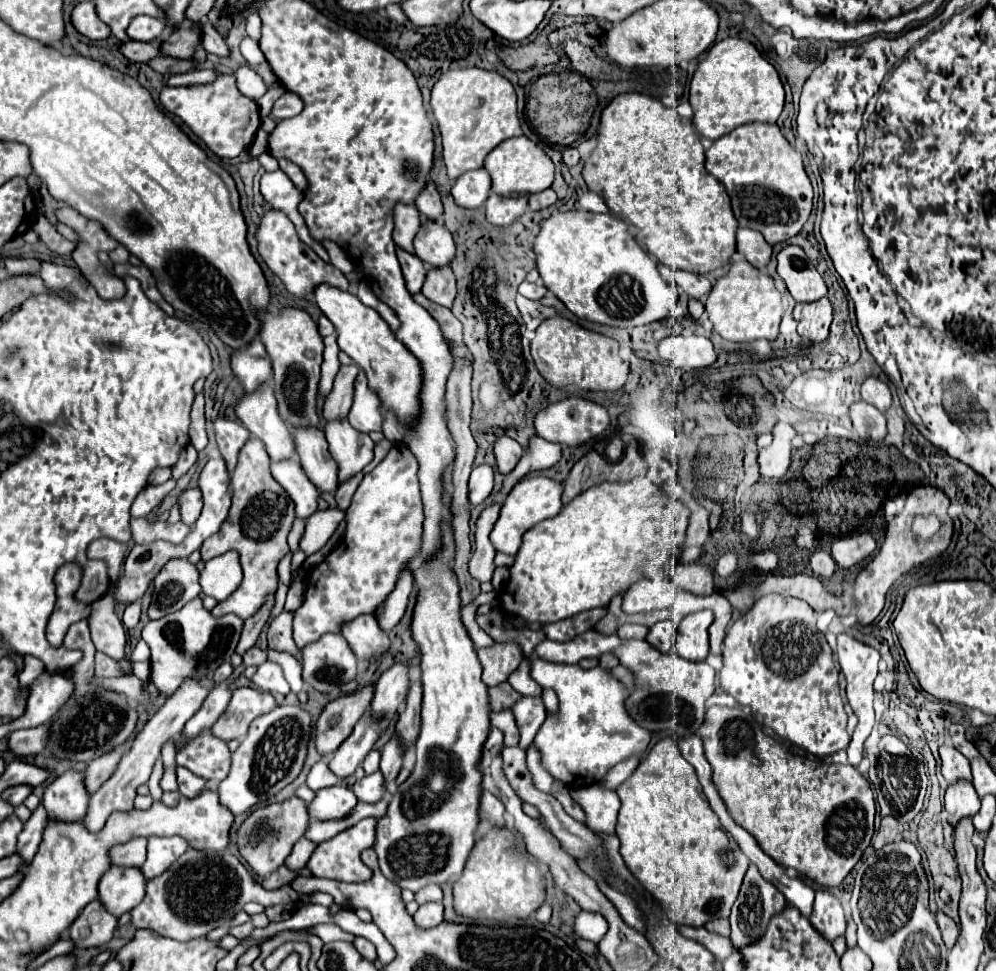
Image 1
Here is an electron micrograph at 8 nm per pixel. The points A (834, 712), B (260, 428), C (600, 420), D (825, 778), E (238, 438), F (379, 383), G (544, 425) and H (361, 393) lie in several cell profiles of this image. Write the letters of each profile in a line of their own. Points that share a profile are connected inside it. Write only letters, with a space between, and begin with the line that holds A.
A
B
C G
D
E
F
H

